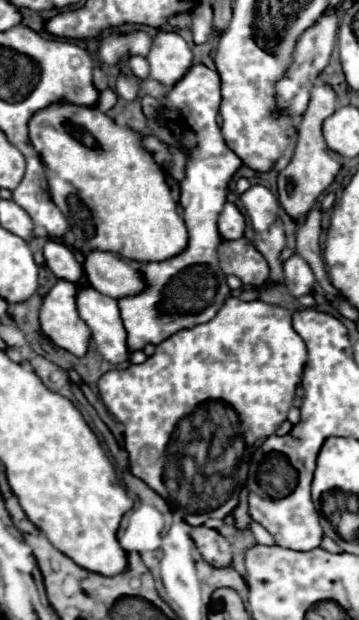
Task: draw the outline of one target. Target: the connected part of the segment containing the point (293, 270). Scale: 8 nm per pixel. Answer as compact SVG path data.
M291 255L283 263L283 273L285 273L285 285L293 297L311 293L311 289L315 285L315 275L313 275L309 263L305 263L305 259L301 259L299 255Z

